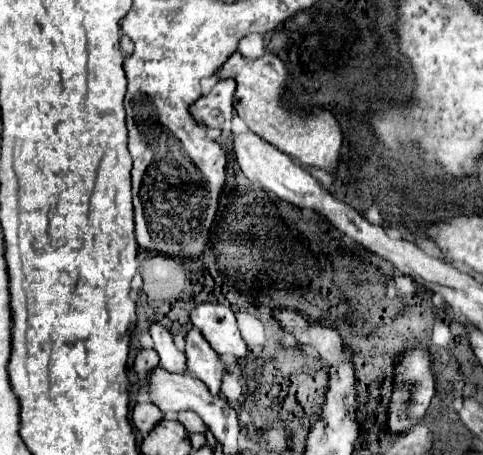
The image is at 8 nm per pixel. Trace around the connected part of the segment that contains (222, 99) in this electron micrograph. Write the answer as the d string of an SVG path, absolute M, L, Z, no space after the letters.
M219 80L203 98L199 98L191 106L193 118L203 126L229 132L235 104L235 88L235 80Z

